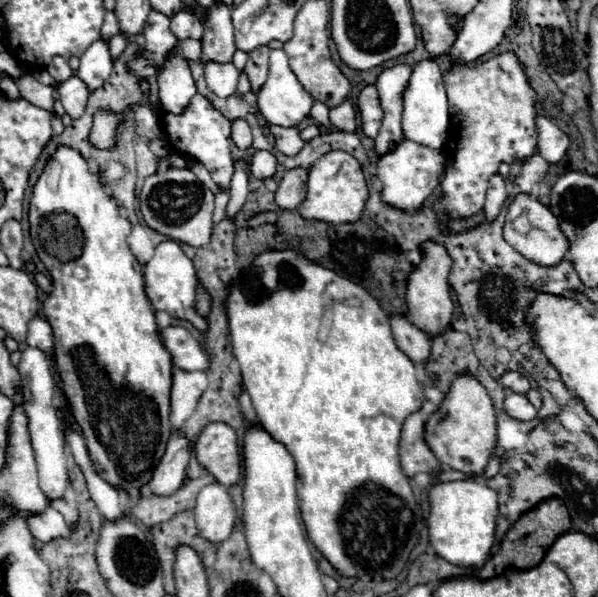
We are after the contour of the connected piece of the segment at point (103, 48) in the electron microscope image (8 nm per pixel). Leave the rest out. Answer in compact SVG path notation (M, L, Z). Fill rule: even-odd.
M97 40L81 56L81 64L75 74L87 84L89 92L93 92L103 86L111 70L113 70L113 60L109 56L109 44L103 40Z

